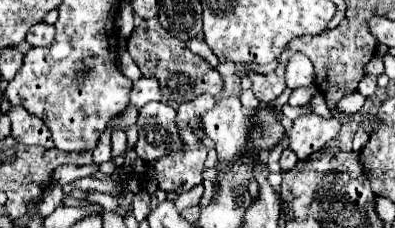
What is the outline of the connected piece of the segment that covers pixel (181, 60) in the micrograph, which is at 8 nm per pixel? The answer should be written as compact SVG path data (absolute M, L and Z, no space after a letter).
M158 18L142 20L142 24L138 28L134 28L132 36L128 38L128 52L134 58L134 62L138 64L142 76L158 78L160 90L162 90L162 102L170 104L172 108L180 106L180 102L192 100L202 94L212 94L216 98L222 92L220 74L216 70L212 70L208 66L208 62L204 62L204 58L186 50L186 44L182 40L170 38L170 34L166 30L160 30Z

